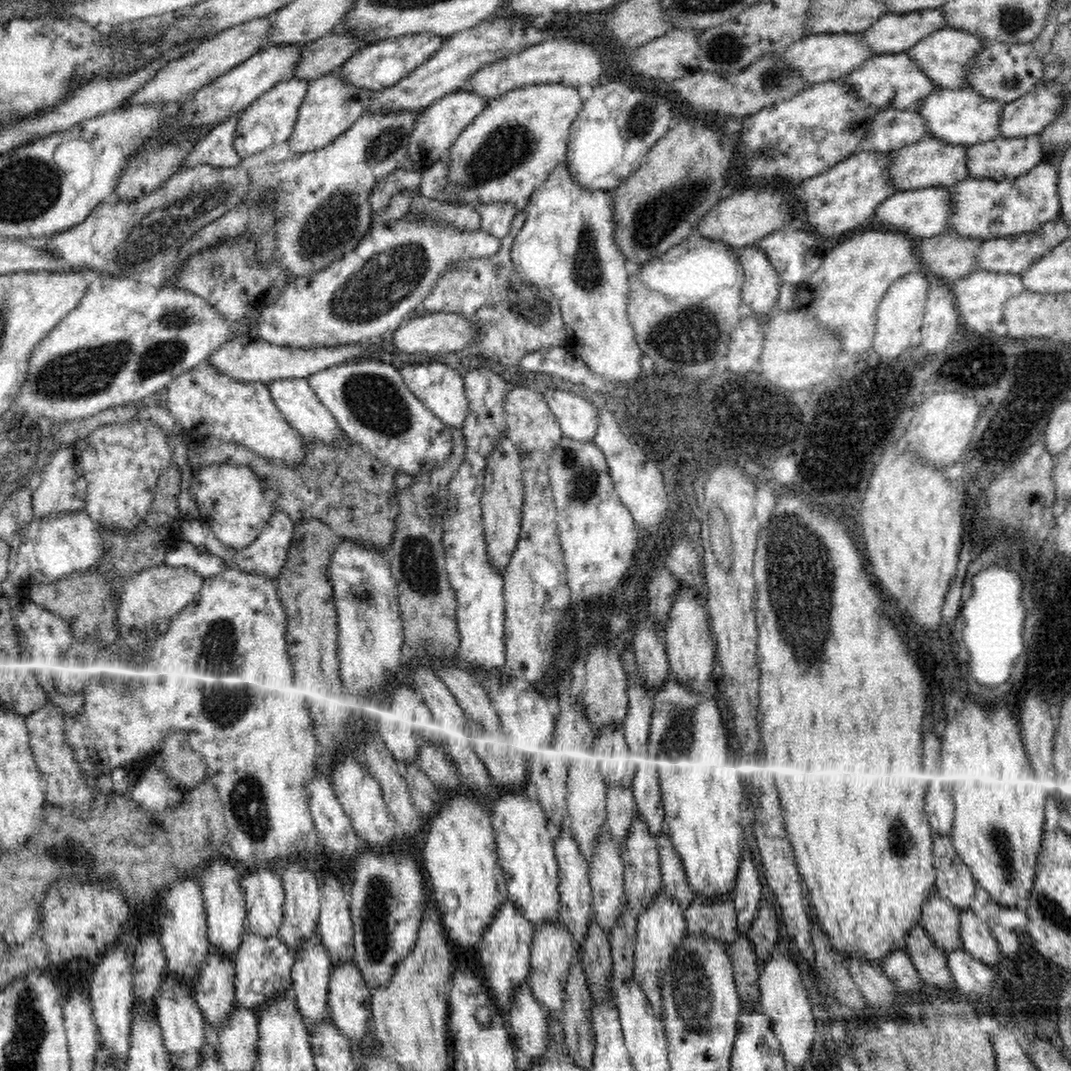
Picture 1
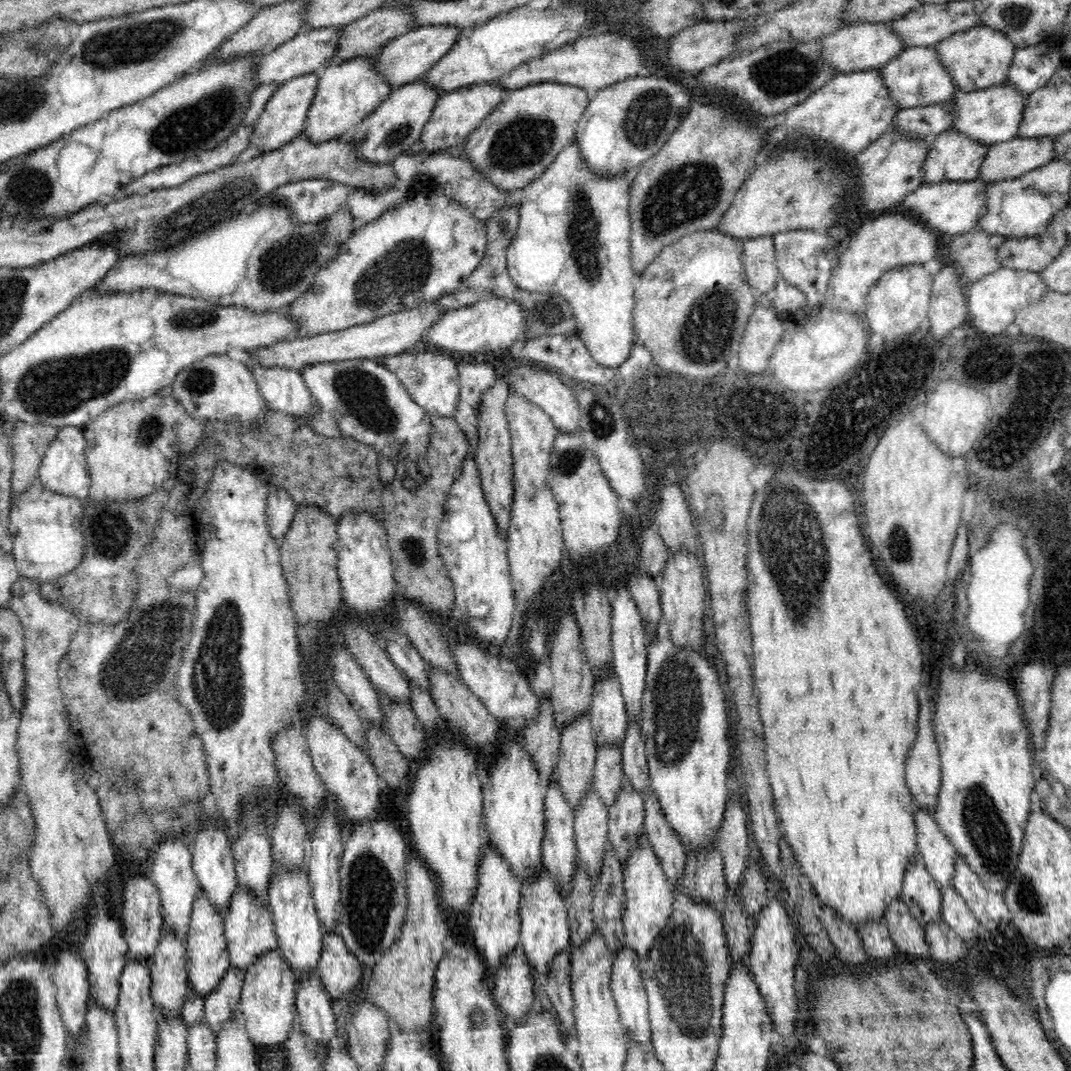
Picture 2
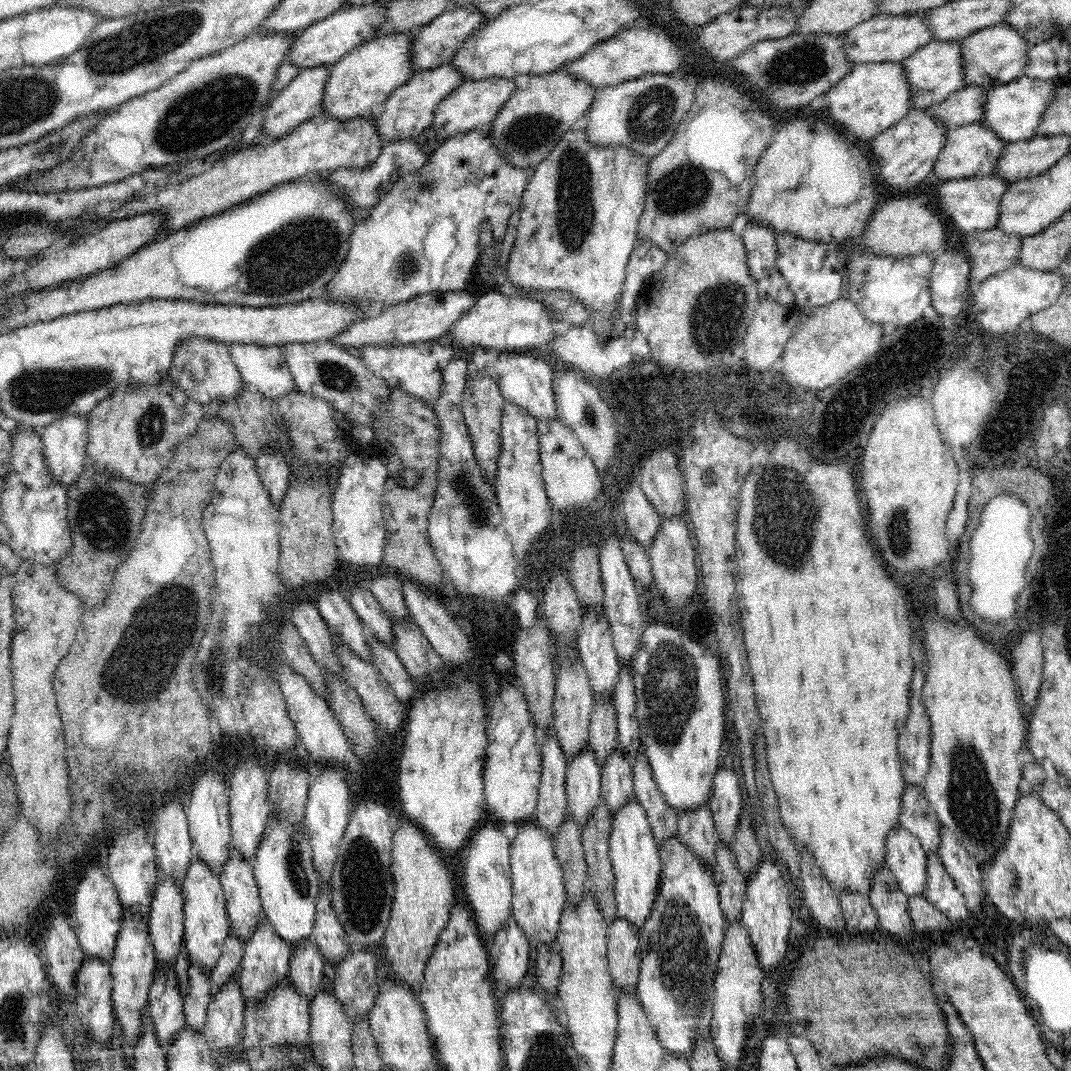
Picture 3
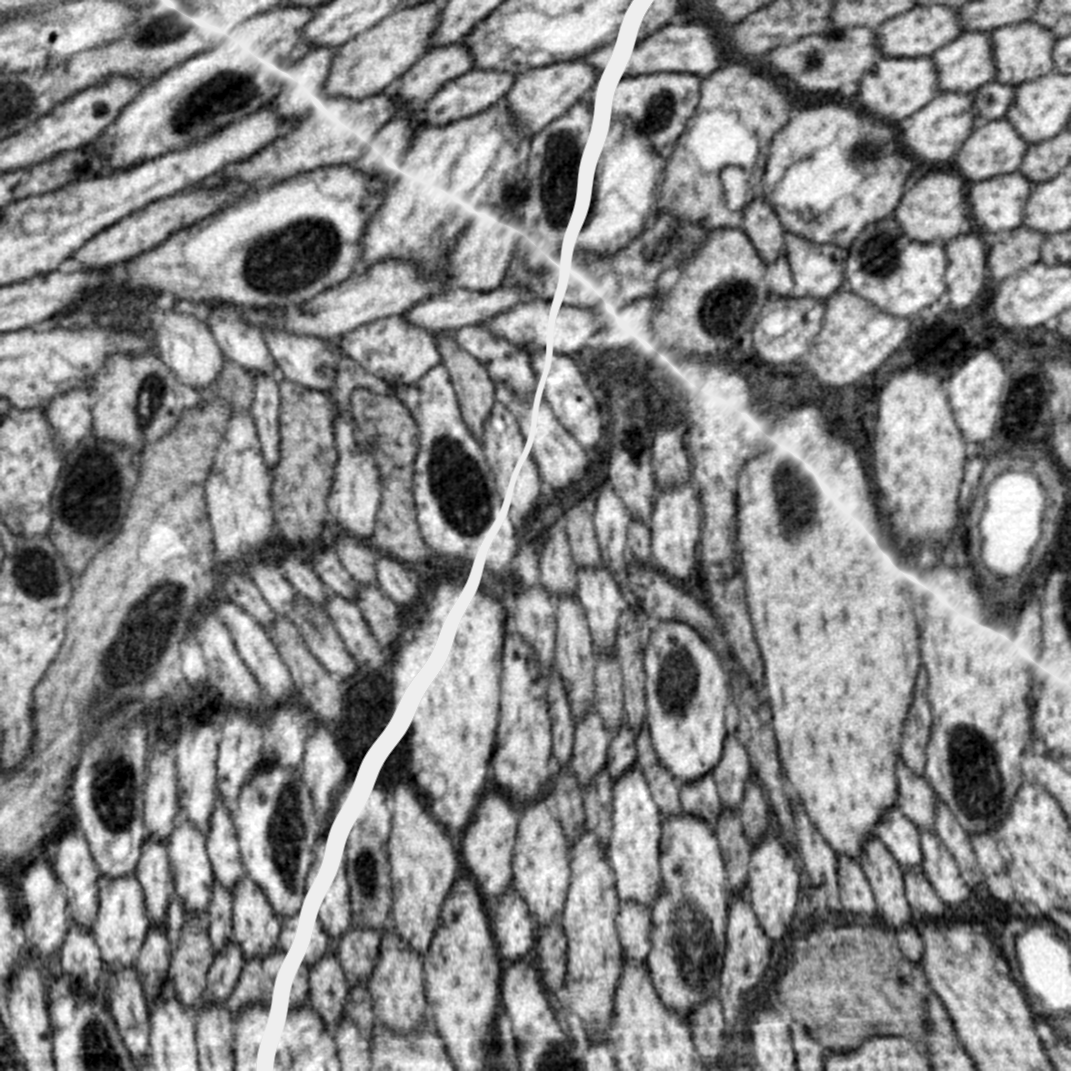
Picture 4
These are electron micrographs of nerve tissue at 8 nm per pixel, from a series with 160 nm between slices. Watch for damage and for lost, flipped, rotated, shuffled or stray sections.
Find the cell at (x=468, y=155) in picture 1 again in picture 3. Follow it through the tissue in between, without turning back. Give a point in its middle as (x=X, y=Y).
(x=535, y=118)

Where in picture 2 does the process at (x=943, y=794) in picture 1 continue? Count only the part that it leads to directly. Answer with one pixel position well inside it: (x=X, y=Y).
(x=923, y=767)

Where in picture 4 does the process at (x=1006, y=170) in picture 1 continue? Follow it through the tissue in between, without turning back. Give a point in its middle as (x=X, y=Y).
(x=1045, y=161)

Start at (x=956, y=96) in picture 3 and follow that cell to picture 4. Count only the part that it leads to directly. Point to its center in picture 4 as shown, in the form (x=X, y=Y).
(x=992, y=100)

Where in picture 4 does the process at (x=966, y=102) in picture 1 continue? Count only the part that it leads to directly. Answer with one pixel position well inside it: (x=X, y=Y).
(x=1042, y=108)

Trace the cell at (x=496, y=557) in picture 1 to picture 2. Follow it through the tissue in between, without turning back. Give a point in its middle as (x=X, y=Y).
(x=494, y=461)

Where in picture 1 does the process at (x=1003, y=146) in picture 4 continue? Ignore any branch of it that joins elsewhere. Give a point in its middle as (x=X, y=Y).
(x=932, y=162)

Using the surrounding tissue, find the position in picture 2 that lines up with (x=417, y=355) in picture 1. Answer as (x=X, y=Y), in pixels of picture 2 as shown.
(x=421, y=356)

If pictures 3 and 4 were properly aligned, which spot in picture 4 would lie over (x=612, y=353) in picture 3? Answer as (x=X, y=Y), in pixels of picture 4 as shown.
(x=620, y=356)

